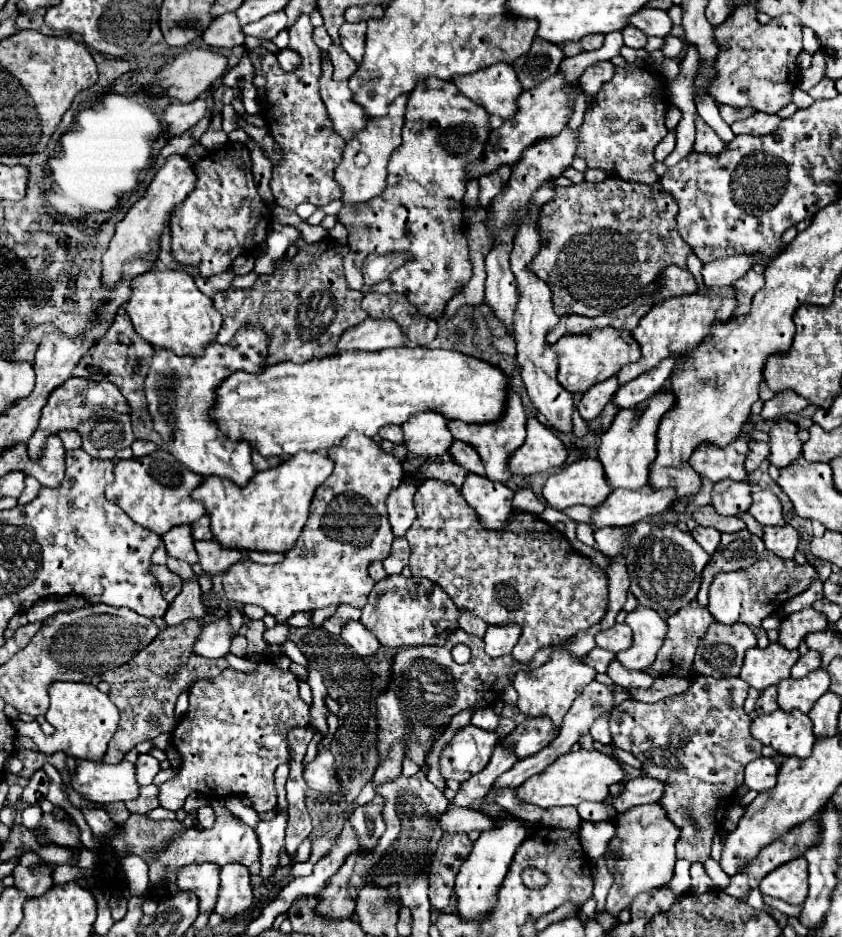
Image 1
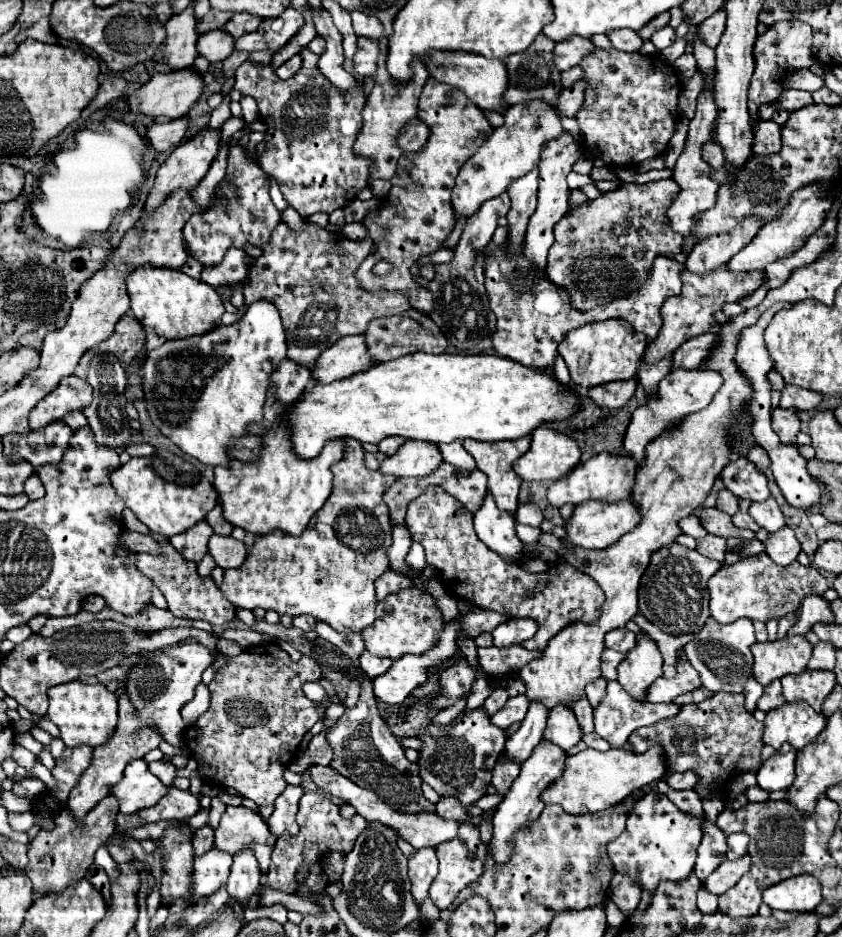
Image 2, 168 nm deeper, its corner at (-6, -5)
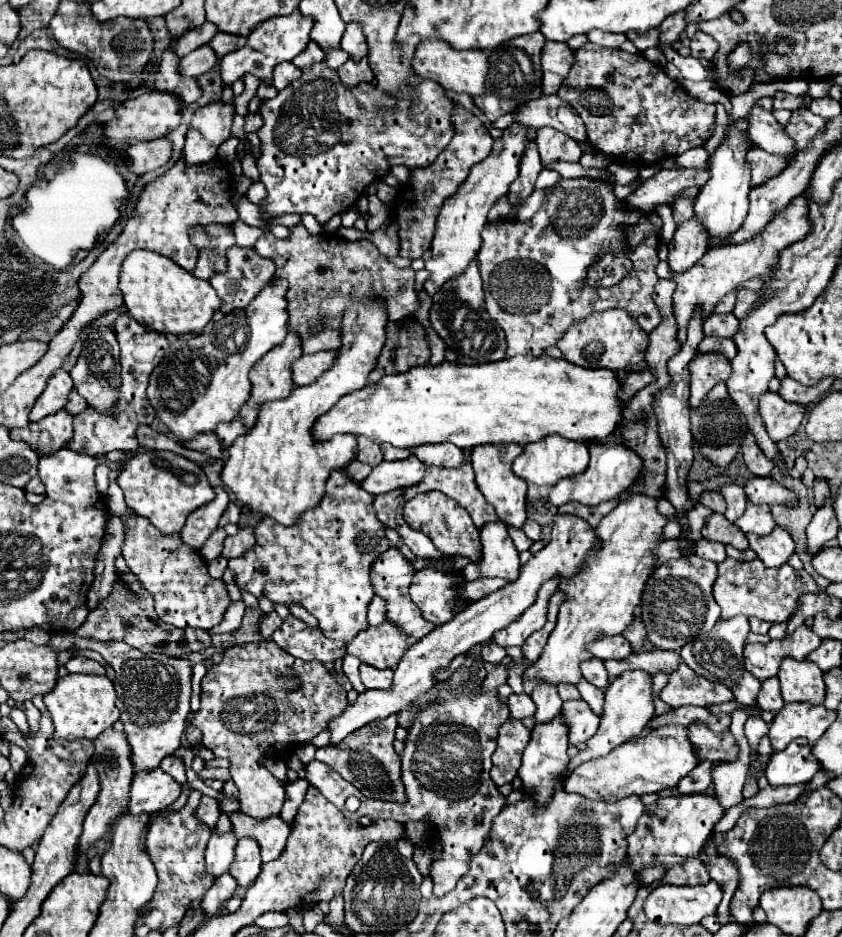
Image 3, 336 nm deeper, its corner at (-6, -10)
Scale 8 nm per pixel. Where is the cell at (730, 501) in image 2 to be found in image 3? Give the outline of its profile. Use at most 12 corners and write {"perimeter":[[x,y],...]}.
{"perimeter":[[702,492],[698,502],[712,512],[722,514],[726,510],[720,492]]}

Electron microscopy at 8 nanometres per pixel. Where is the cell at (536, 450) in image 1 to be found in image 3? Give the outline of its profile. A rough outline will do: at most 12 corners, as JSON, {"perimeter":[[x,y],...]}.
{"perimeter":[[548,436],[512,464],[530,484],[554,486],[588,468],[586,444]]}

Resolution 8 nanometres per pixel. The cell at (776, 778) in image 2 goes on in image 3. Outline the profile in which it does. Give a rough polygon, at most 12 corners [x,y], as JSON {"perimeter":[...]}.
{"perimeter":[[794,740],[774,752],[770,786],[800,784],[818,772],[812,746]]}

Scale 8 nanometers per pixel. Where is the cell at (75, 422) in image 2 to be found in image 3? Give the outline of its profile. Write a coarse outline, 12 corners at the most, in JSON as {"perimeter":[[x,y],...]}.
{"perimeter":[[72,390],[66,402],[70,414],[80,414],[86,406],[86,400]]}

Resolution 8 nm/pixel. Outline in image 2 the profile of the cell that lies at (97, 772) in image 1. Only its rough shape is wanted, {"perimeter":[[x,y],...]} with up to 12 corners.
{"perimeter":[[142,759],[110,787],[120,813],[154,807],[166,787]]}

